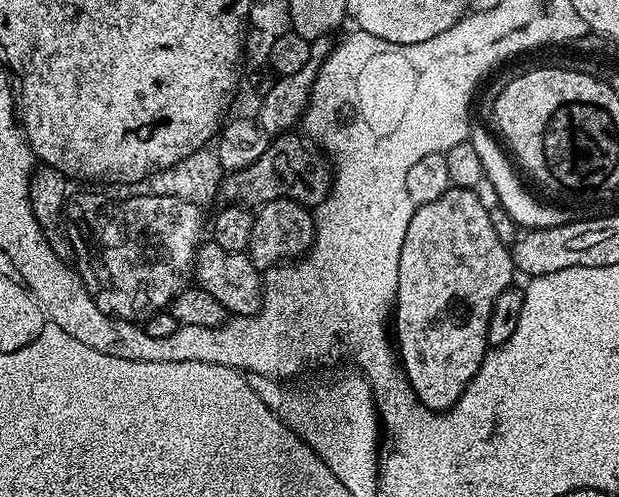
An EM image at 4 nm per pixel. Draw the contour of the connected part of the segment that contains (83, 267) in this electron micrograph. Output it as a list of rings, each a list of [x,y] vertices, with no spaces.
[[[100,192],[99,194],[85,193],[74,205],[72,202],[67,209],[67,236],[73,245],[73,261],[75,262],[76,271],[81,277],[81,282],[85,284],[86,291],[93,296],[95,307],[99,307],[99,311],[103,311],[107,315],[134,323],[140,322],[148,317],[150,313],[168,310],[174,299],[190,284],[193,260],[197,257],[197,249],[203,244],[201,232],[204,229],[206,232],[207,229],[207,217],[205,221],[201,211],[203,211],[202,206],[194,200],[185,200],[183,198],[133,198],[126,201],[113,201]]]

